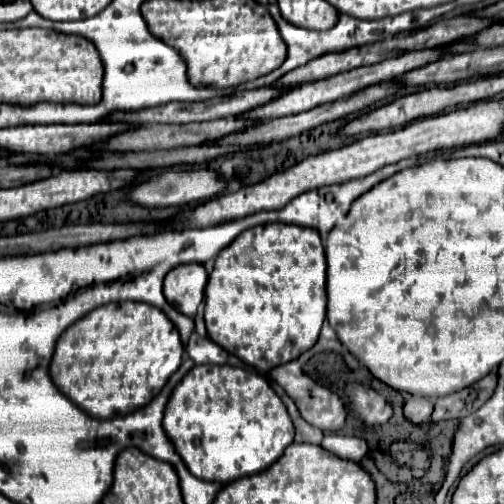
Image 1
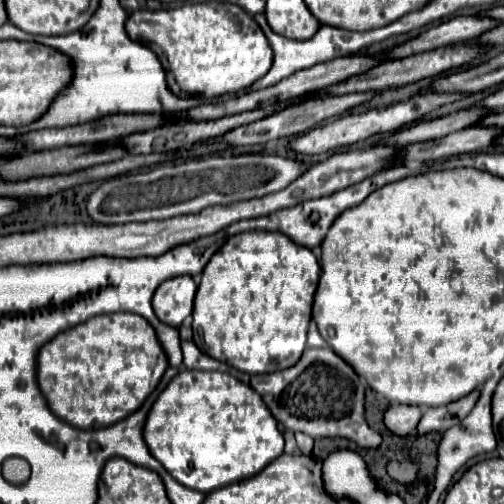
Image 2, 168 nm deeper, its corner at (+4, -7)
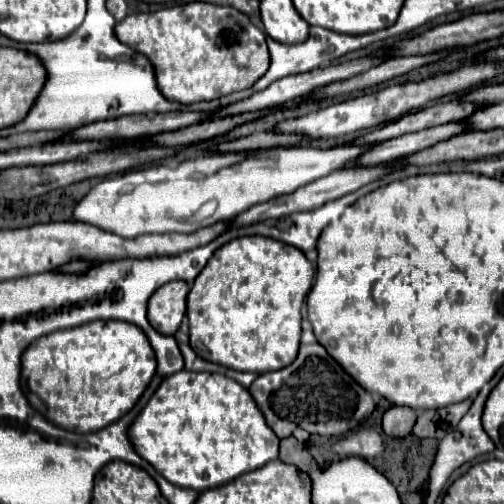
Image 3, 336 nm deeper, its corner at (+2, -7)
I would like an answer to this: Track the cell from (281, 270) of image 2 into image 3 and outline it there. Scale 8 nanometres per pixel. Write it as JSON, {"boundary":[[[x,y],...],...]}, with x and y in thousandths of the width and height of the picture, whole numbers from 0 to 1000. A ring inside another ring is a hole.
{"boundary":[[[480,468],[425,500],[373,583],[377,683],[393,706],[480,738],[540,738],[587,714],[599,607],[623,560],[623,528],[575,484]]]}

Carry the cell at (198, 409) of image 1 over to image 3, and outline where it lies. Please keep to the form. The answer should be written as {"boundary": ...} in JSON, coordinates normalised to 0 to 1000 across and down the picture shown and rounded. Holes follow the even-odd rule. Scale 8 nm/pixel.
{"boundary":[[[373,734],[321,754],[290,810],[262,837],[254,865],[270,897],[333,956],[389,976],[452,960],[548,913],[556,877],[484,766],[437,742]]]}

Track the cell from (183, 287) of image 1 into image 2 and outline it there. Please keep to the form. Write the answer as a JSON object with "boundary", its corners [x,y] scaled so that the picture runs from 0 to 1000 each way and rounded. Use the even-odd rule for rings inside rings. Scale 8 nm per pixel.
{"boundary":[[[353,548],[321,560],[302,591],[306,623],[333,647],[353,651],[381,623],[389,563],[377,548]]]}

